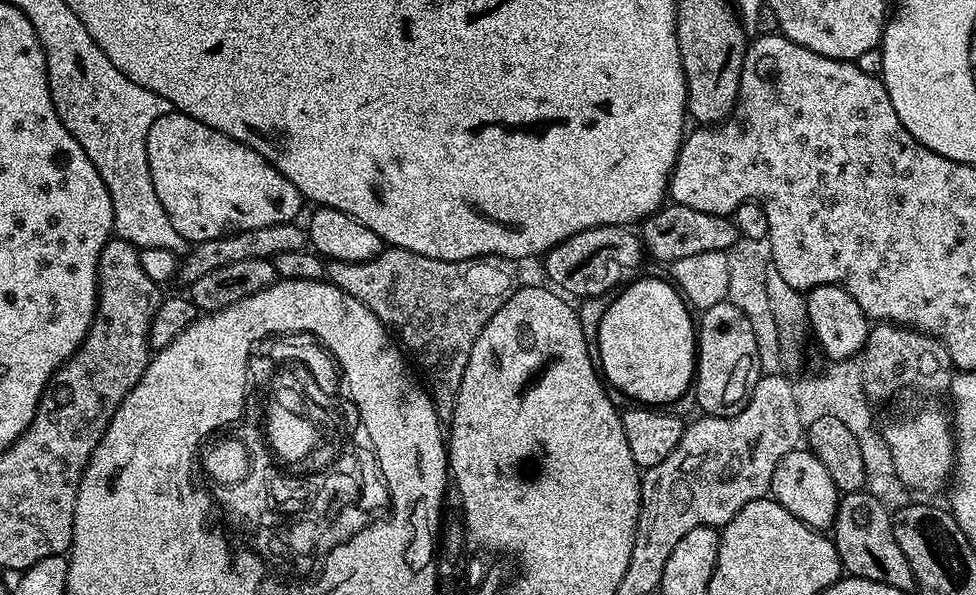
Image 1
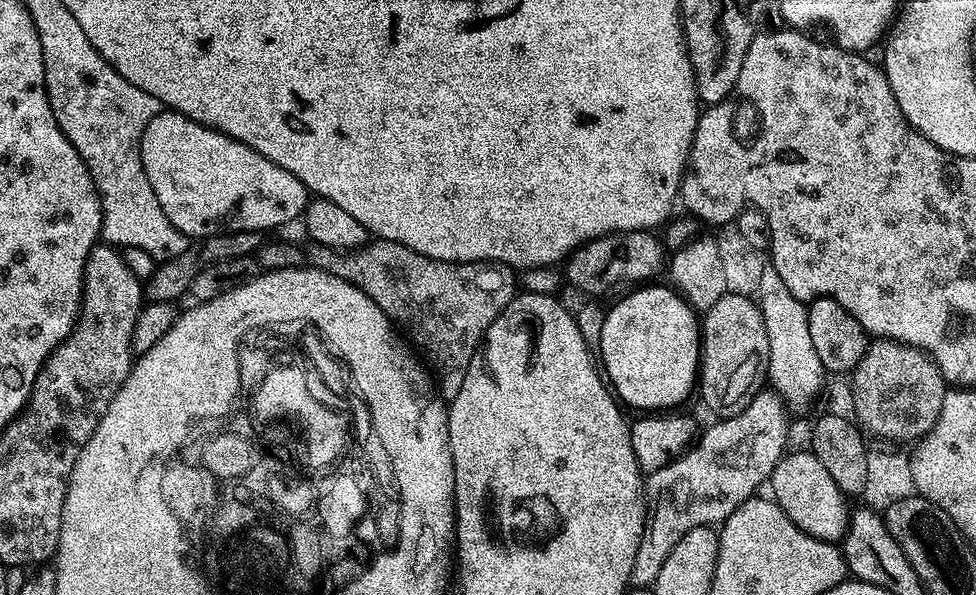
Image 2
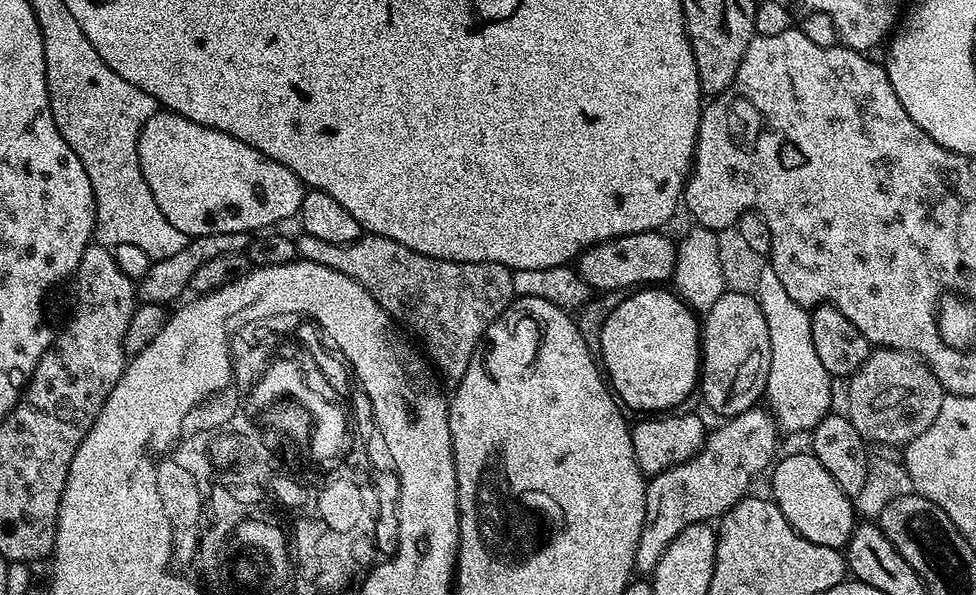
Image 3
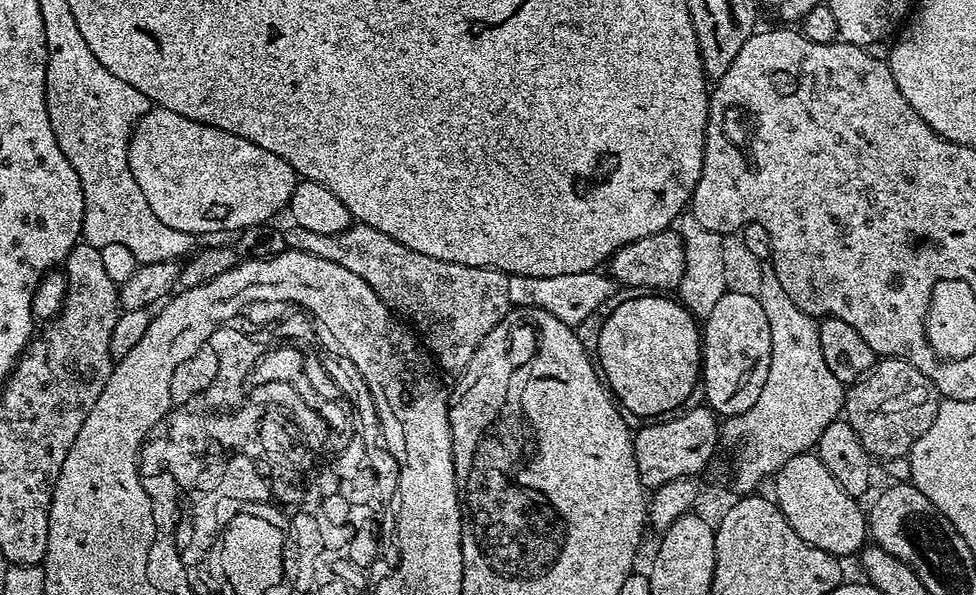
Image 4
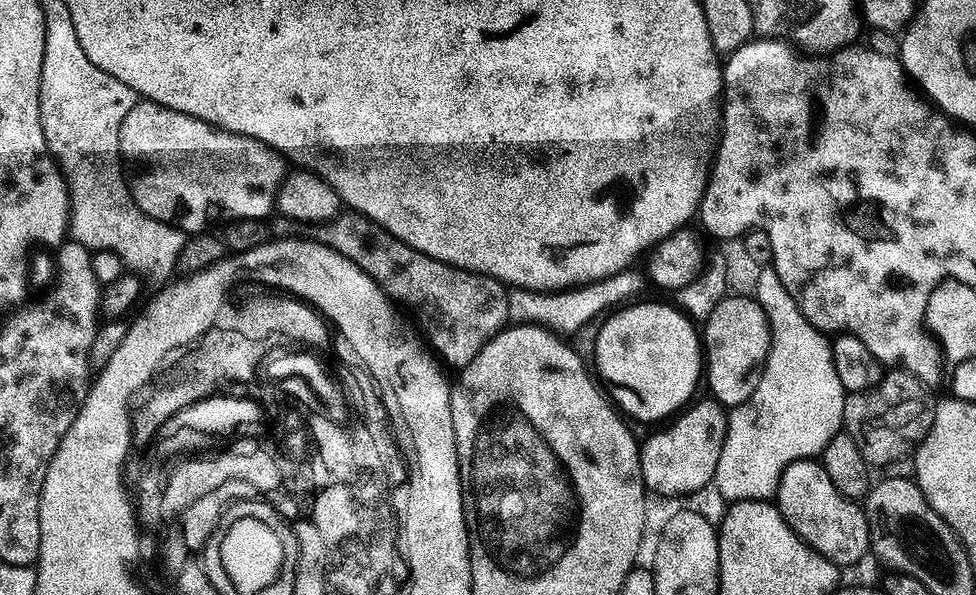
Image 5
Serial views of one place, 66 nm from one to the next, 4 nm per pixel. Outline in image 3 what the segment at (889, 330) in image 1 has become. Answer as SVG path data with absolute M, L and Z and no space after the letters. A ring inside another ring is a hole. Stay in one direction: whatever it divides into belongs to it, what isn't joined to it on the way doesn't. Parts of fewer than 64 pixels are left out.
M873 347L872 353L862 362L862 366L847 381L848 384L848 409L846 415L848 421L862 434L866 442L876 444L900 444L907 446L918 434L926 434L938 418L938 410L942 410L942 402L945 398L944 387L938 382L931 368L914 352L904 352L900 348Z

